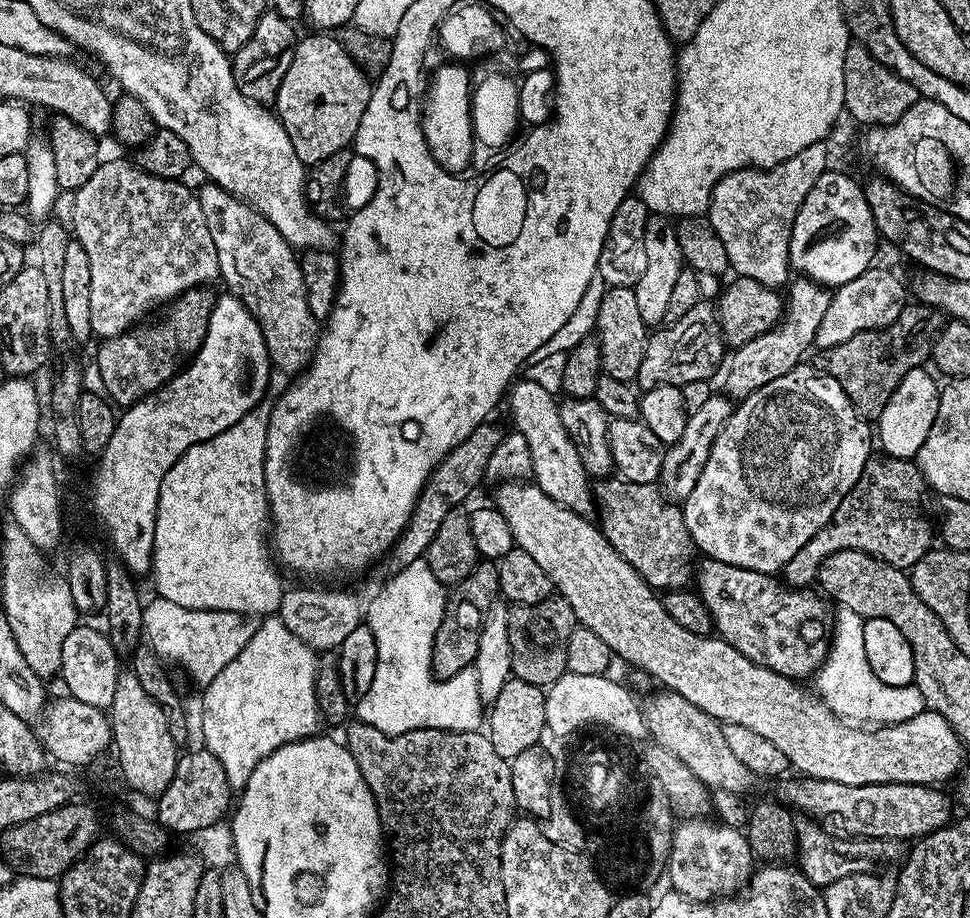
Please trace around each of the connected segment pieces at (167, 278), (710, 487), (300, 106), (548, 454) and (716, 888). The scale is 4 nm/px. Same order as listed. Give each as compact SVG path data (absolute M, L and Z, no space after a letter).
M105 159L98 166L98 170L94 170L94 174L90 174L90 178L86 178L86 182L82 187L75 189L76 197L74 198L74 218L71 231L74 233L74 239L77 240L82 246L86 246L86 255L90 257L90 326L92 327L93 333L97 337L107 338L110 336L121 336L124 332L129 331L137 323L135 322L139 316L144 316L148 311L151 310L152 304L160 304L165 300L165 302L171 302L176 299L177 296L180 296L183 292L188 292L192 288L199 288L201 286L211 285L211 280L214 281L219 277L220 267L218 266L218 250L214 246L214 238L210 234L210 230L206 226L206 218L202 214L202 206L200 205L200 197L195 191L192 192L190 189L184 185L184 182L180 180L167 180L166 178L158 178L154 174L146 174L142 171L141 168L136 167L135 163L129 162L128 164L124 160L108 160Z
M803 367L795 368L790 370L790 374L782 374L782 378L774 378L774 382L766 382L766 386L754 390L754 394L750 394L733 407L731 418L722 426L710 450L710 458L706 458L706 466L702 466L702 474L698 474L698 482L694 482L694 490L690 490L690 494L682 502L684 521L692 535L693 545L699 551L701 548L705 557L726 562L730 566L742 566L746 570L779 573L788 567L790 558L794 558L794 554L798 554L798 550L802 550L802 546L806 546L806 542L810 542L810 538L814 538L814 534L818 534L818 530L822 530L822 526L830 522L830 514L838 510L838 502L842 502L842 498L846 498L854 482L858 482L869 456L873 455L874 432L873 429L872 432L868 429L871 428L869 421L864 420L852 409L843 392L833 391L833 396L819 392L814 377L808 376L804 380L804 371Z
M312 34L299 41L294 50L294 58L290 62L290 70L286 70L286 78L282 78L282 86L276 91L274 111L280 117L280 125L286 130L290 142L294 146L294 154L305 166L322 162L322 158L330 158L330 154L345 151L355 141L358 126L362 122L362 114L366 114L366 106L372 97L373 81L357 66L354 58L346 54L339 40L332 34Z
M520 378L507 393L506 408L507 404L512 415L511 427L520 432L522 438L526 438L526 446L530 446L531 479L536 487L550 494L556 504L566 506L580 516L591 517L594 512L594 484L582 466L582 458L578 458L578 450L570 434L566 434L566 426L562 426L557 397L536 382Z
M684 818L675 825L672 848L669 854L666 880L671 887L687 900L707 902L736 893L747 885L754 871L752 847L748 845L748 837L739 828L728 828L725 824L713 822L708 818Z

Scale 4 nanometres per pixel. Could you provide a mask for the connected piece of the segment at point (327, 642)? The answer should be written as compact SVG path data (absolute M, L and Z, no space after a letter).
M296 588L293 592L292 589L285 591L278 615L287 630L300 638L316 654L339 649L340 643L362 622L359 598L352 592L339 592L336 588Z

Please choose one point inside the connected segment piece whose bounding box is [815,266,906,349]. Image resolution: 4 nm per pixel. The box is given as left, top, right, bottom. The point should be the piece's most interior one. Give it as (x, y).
(868, 303)

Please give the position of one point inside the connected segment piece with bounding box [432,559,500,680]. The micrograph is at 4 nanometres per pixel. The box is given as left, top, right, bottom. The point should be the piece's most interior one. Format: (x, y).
(455, 647)

